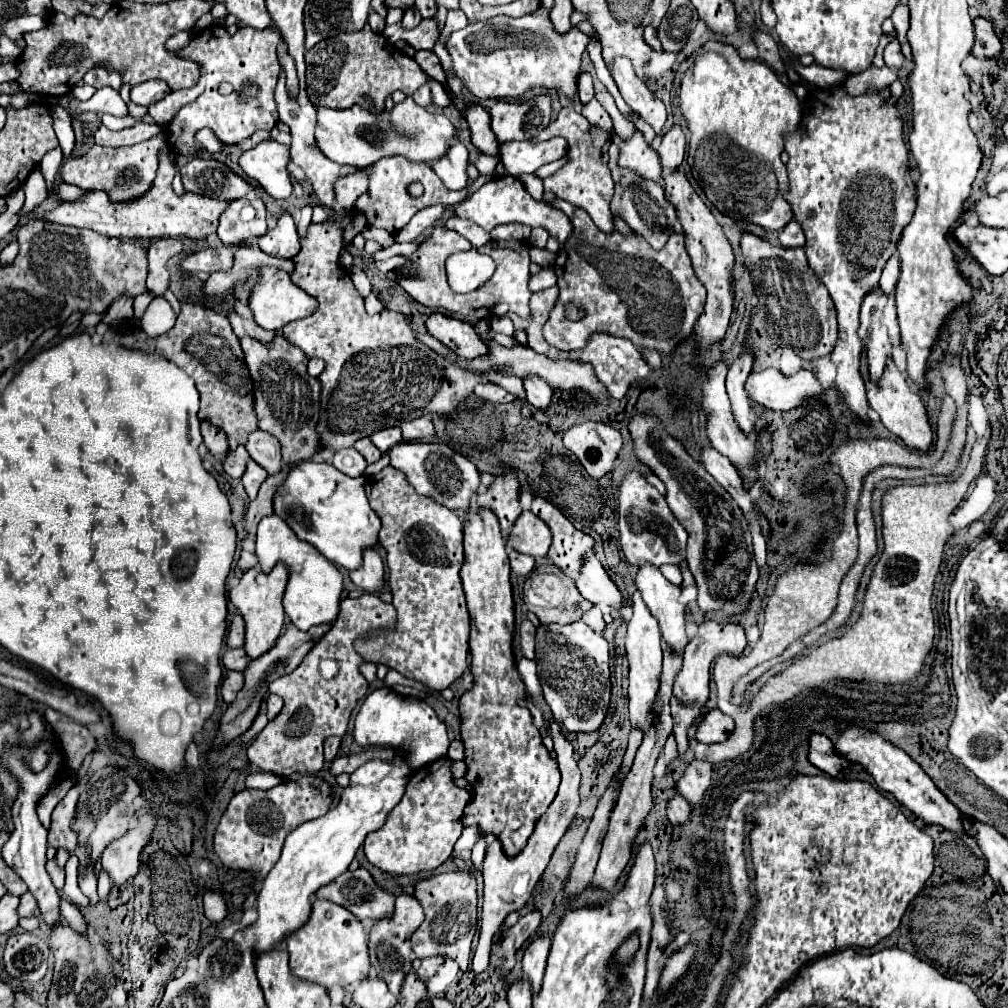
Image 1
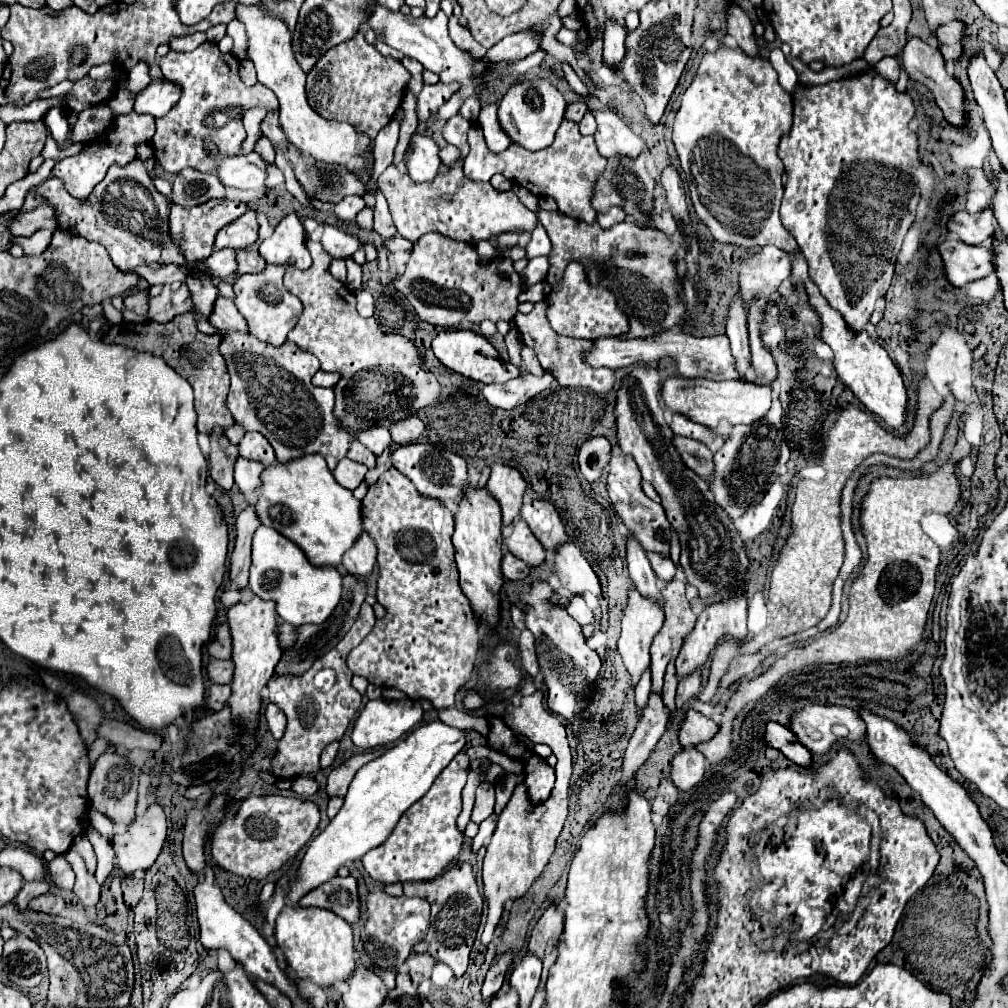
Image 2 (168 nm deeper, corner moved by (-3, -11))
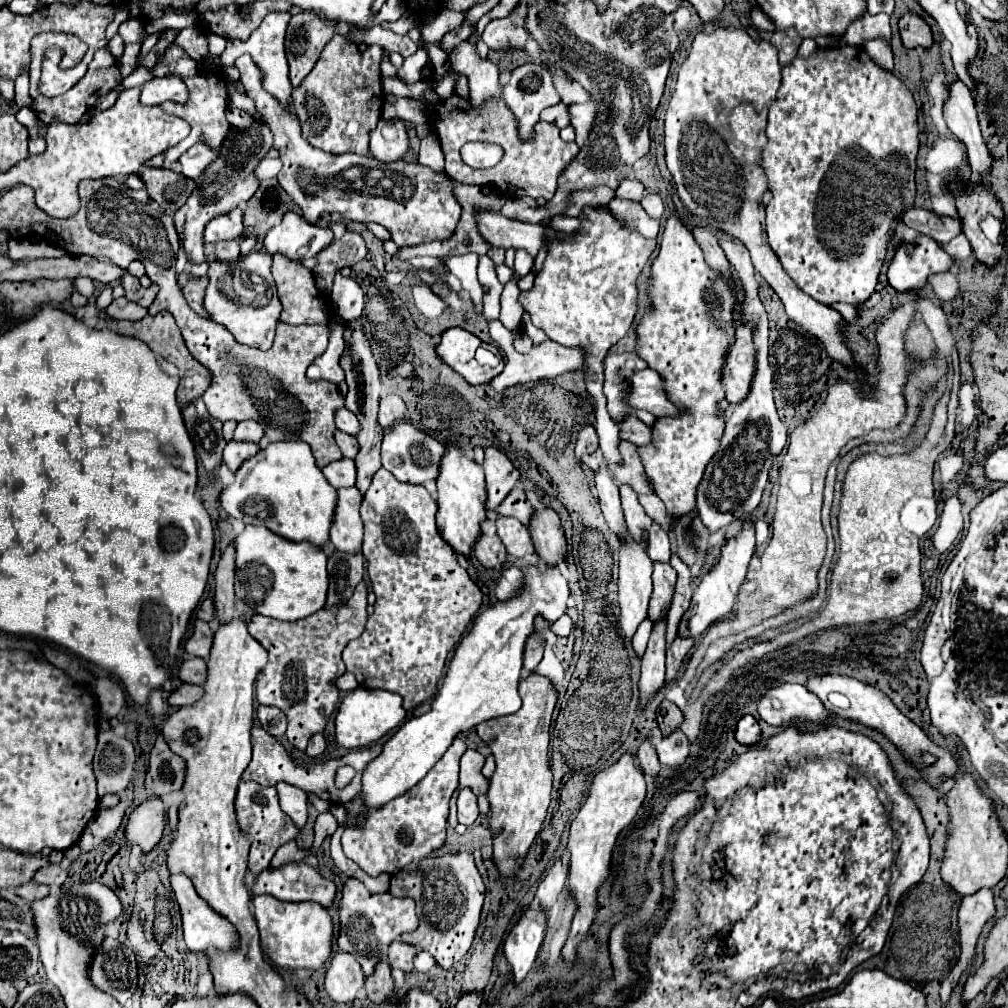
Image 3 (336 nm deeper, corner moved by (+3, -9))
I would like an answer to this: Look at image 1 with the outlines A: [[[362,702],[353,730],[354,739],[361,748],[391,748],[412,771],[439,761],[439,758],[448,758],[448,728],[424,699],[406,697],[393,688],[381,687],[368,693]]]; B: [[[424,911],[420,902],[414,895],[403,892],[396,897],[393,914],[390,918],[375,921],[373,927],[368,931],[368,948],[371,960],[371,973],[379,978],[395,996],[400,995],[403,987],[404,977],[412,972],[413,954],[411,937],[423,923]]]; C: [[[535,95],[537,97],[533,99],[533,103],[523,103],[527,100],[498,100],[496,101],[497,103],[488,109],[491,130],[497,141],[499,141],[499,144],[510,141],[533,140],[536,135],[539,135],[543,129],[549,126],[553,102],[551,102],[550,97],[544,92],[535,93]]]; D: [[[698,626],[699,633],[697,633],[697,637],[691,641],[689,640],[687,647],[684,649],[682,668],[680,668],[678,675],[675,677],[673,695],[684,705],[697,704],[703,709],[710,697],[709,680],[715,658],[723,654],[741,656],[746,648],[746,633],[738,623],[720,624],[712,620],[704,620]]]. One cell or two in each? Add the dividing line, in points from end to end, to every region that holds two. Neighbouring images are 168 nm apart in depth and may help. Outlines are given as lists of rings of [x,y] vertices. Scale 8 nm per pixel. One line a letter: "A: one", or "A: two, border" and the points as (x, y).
A: one
B: one
C: one
D: one

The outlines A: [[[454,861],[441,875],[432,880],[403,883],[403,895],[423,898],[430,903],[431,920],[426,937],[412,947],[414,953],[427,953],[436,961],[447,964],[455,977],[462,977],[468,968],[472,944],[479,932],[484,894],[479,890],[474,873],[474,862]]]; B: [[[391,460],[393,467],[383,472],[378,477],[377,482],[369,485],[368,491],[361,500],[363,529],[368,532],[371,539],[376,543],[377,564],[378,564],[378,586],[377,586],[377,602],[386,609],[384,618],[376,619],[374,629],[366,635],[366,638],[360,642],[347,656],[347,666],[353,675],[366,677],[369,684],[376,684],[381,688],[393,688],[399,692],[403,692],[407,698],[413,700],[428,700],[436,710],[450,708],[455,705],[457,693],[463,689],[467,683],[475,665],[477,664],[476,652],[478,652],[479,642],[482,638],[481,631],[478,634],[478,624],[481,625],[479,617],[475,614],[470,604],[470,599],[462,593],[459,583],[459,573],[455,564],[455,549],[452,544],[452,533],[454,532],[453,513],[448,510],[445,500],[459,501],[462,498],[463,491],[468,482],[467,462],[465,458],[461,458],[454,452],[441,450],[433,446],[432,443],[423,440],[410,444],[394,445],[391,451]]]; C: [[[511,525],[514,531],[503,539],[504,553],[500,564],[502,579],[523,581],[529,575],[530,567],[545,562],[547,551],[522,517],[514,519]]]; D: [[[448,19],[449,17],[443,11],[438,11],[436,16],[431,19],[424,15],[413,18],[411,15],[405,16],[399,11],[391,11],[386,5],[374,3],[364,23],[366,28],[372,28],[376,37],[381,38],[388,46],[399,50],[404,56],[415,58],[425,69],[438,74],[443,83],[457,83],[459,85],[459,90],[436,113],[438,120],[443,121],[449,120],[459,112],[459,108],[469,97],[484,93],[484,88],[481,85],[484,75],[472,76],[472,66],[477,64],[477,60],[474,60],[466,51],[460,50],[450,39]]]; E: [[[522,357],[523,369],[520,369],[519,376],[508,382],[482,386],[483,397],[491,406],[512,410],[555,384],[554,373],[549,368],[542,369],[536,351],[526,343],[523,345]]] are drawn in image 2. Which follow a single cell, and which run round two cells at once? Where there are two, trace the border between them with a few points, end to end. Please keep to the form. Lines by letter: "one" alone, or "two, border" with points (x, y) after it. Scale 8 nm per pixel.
A: one
B: two, border (392, 467), (395, 467), (402, 473), (423, 495), (437, 498), (443, 502)
C: two, border (504, 550), (508, 550), (529, 567)
D: one
E: two, border (523, 369), (538, 375), (544, 369)

